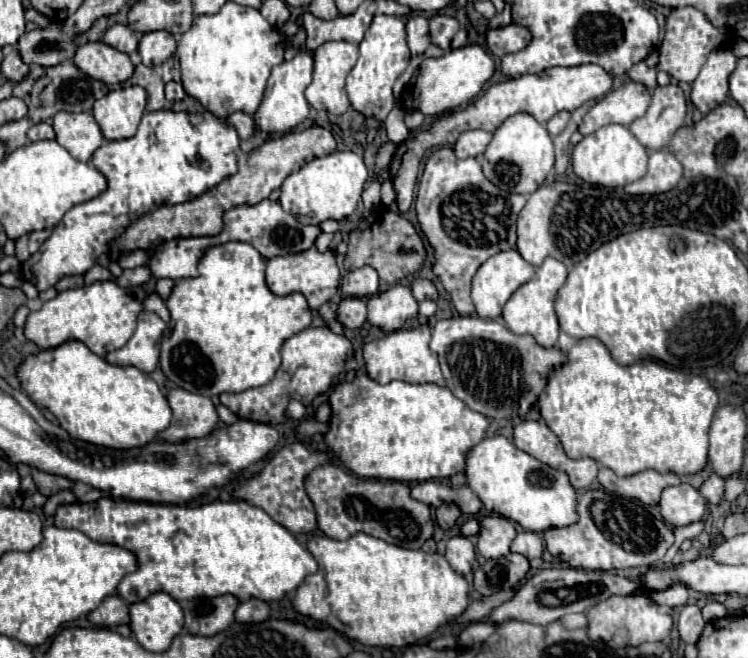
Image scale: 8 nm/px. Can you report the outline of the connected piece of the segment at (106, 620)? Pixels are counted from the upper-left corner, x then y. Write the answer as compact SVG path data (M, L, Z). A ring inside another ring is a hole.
M110 595L88 615L88 619L100 627L118 627L130 623L130 607L118 595Z

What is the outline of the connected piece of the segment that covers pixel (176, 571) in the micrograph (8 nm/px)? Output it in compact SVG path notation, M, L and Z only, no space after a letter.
M100 497L92 503L70 503L60 505L54 513L56 527L80 529L92 541L118 545L128 549L138 559L138 571L126 575L116 593L128 601L138 603L144 601L154 591L164 591L172 595L176 601L196 599L196 597L216 597L216 595L236 595L240 601L248 601L250 597L262 601L278 601L286 593L294 591L306 575L316 573L318 565L312 559L310 551L296 541L296 537L276 523L264 509L254 507L246 501L224 503L214 501L200 507L186 505L140 503L140 501L124 501L112 497Z

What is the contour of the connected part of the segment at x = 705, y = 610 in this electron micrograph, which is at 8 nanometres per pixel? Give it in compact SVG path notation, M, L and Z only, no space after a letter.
M710 601L710 603L706 603L702 607L702 617L704 617L706 623L714 621L714 619L720 619L724 615L726 615L726 607L722 603L718 603L718 601Z

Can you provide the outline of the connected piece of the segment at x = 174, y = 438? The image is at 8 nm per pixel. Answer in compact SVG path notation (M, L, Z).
M172 389L166 395L172 409L172 421L168 429L160 431L158 437L170 443L180 443L184 439L204 437L218 423L218 413L214 403L204 397L184 389Z

